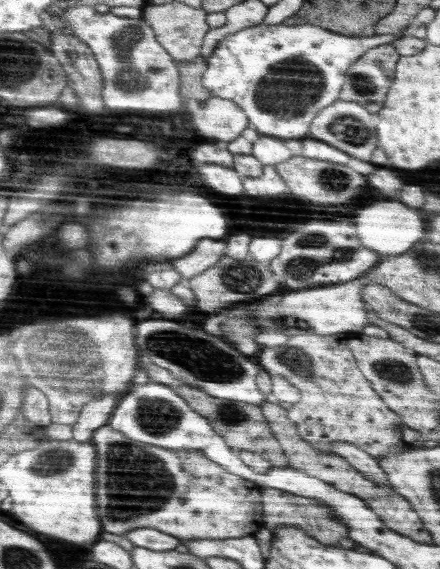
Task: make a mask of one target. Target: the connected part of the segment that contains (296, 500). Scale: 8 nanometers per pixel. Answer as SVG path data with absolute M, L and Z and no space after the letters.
M266 488L266 490L262 490L262 504L264 504L264 524L270 532L274 532L282 524L288 524L288 526L302 528L310 538L314 538L326 546L336 546L336 544L342 548L357 546L356 542L352 542L348 538L348 528L334 520L334 514L330 512L330 508L324 508L322 504L318 504L310 498L302 498L302 496L286 494L286 492L280 492L274 488Z

